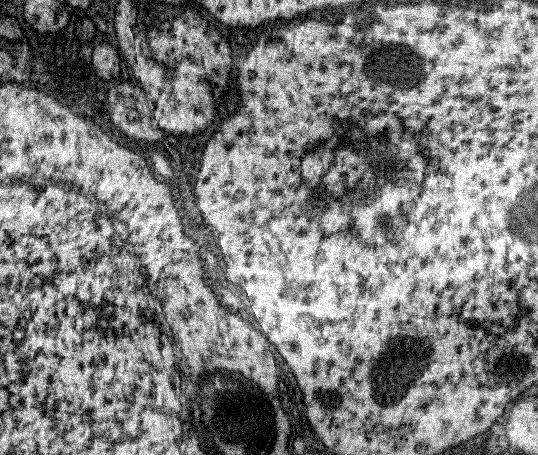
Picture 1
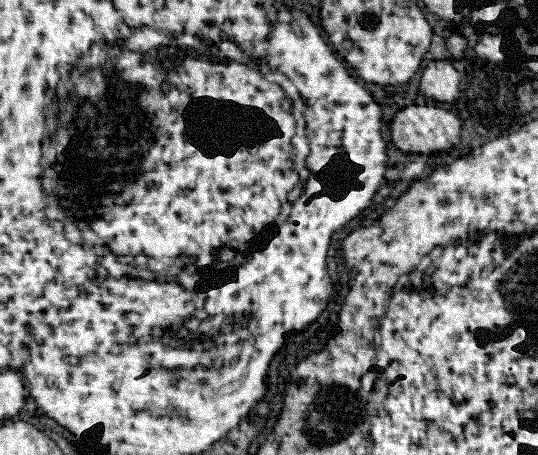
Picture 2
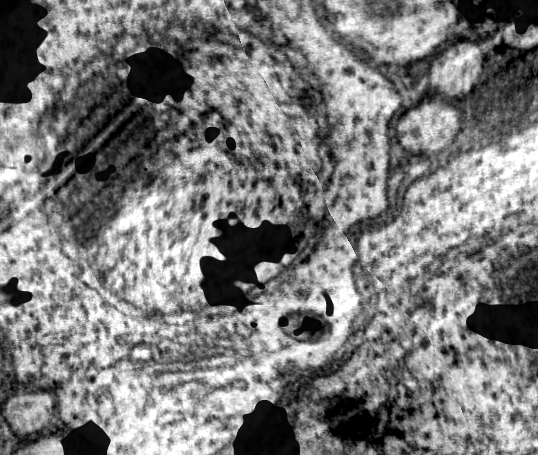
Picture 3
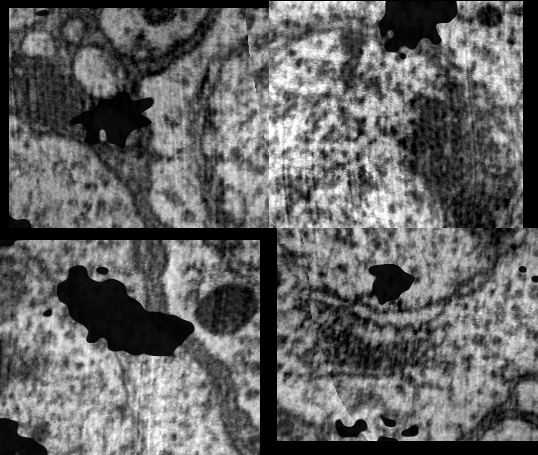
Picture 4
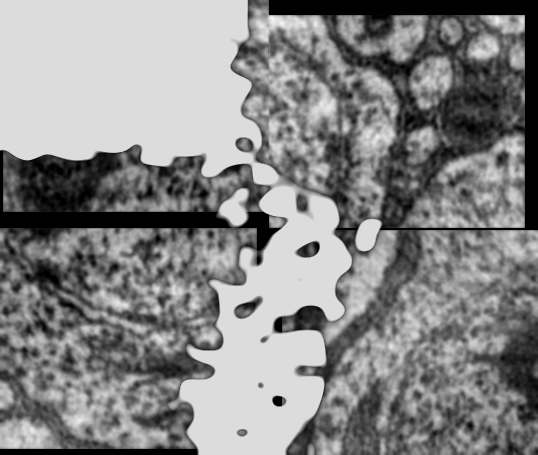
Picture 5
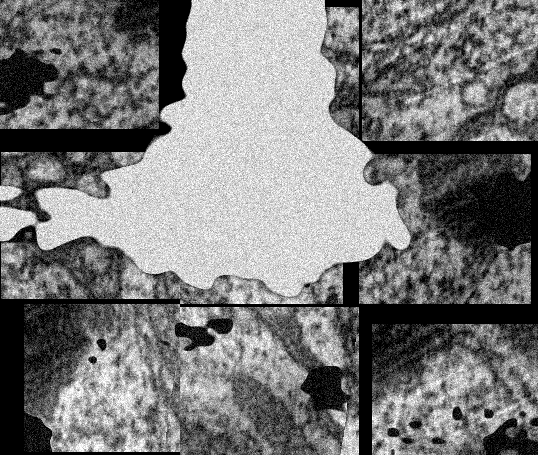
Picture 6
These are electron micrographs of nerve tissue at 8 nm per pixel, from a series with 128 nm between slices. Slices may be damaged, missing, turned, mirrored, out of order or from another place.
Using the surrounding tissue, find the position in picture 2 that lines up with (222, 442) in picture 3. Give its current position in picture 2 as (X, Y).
(216, 445)

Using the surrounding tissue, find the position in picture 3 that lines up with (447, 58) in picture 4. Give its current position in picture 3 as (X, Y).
(79, 46)

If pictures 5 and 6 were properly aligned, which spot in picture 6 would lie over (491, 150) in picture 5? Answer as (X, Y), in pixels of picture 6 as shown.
(36, 261)

